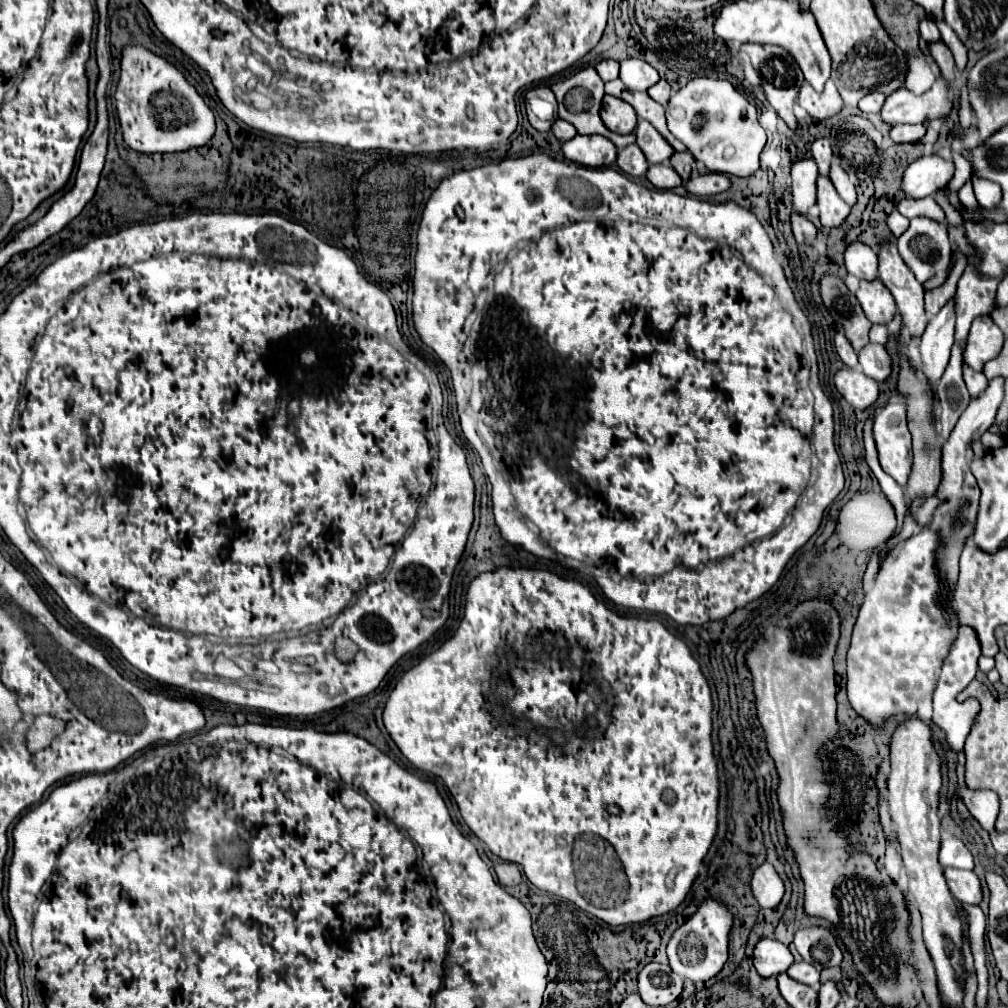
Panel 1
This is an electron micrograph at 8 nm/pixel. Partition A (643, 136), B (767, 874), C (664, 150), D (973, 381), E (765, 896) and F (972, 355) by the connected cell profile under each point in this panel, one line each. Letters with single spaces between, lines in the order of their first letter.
A C
B E
D
F

